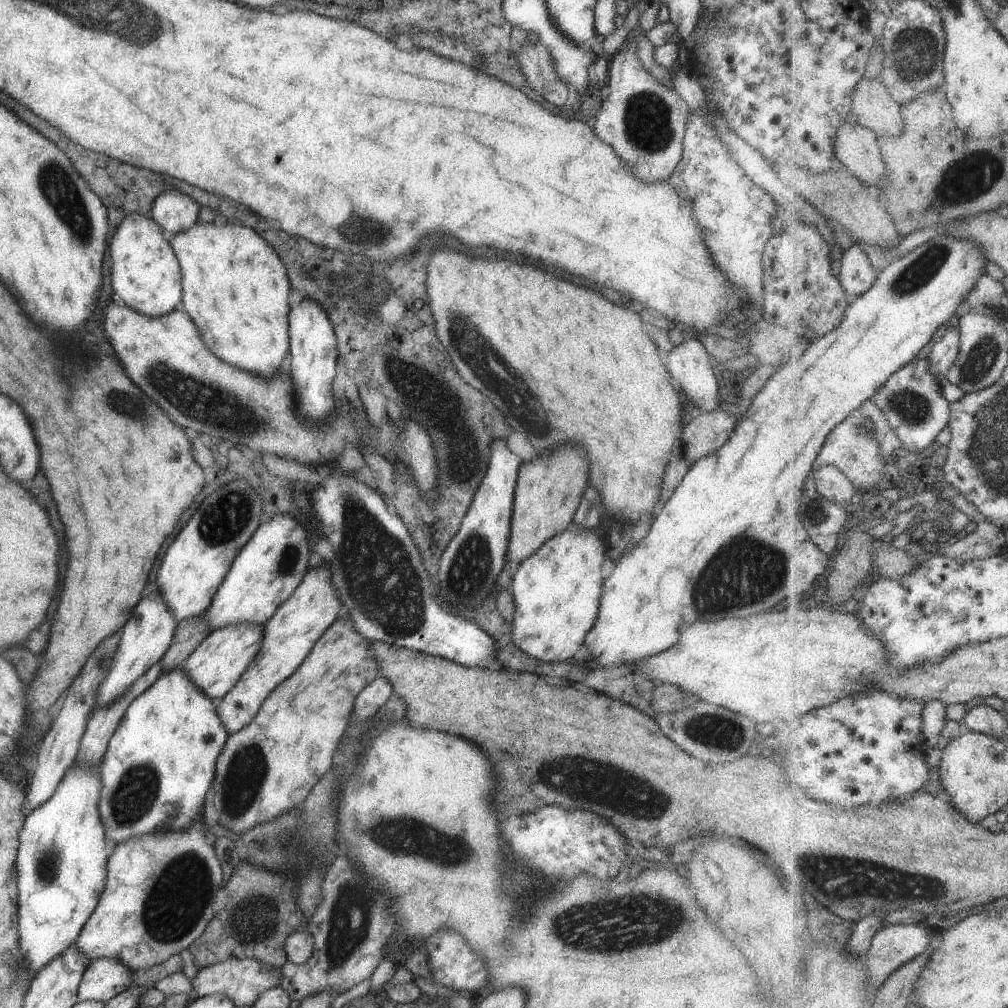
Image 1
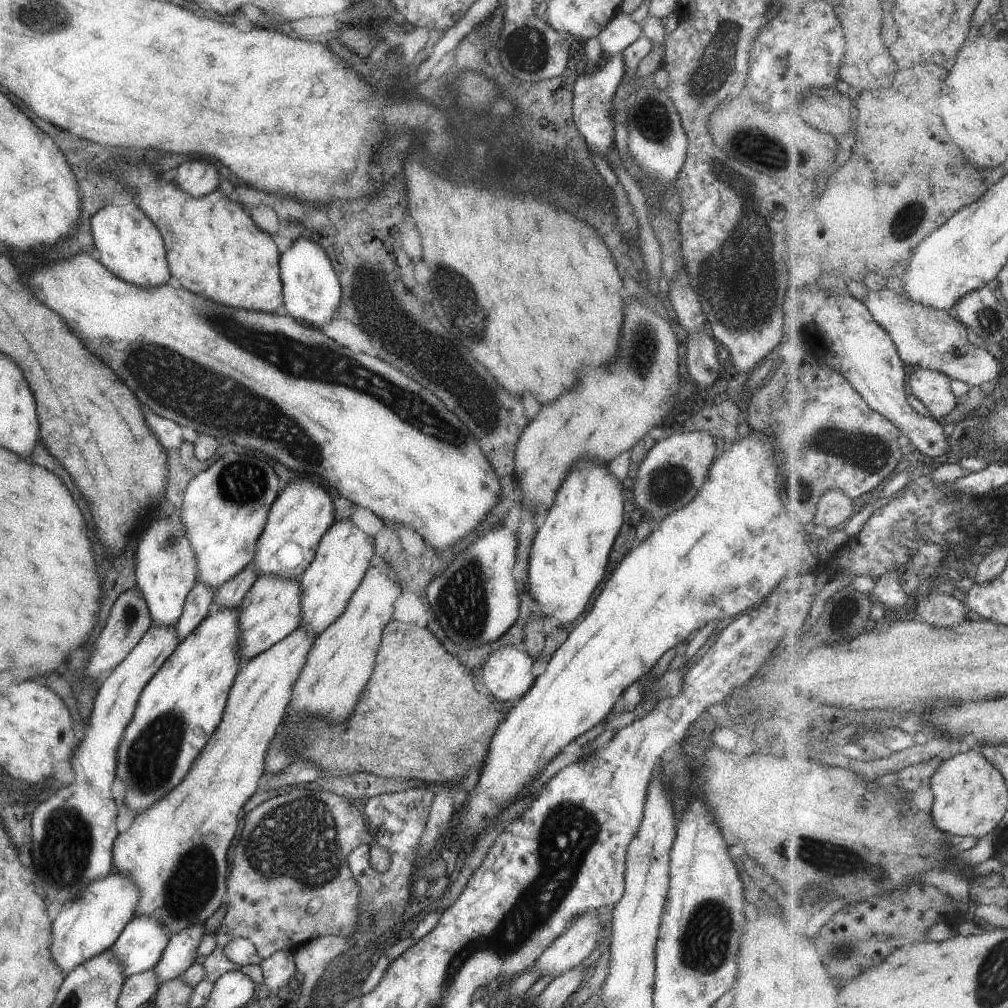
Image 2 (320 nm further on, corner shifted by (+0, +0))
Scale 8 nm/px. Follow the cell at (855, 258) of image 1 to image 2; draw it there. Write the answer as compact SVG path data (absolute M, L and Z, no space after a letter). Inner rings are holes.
M891 288L869 290L865 302L874 319L894 339L907 368L939 371L971 386L1003 376L1003 367L995 350L973 346L967 340L967 327L953 312L922 305Z

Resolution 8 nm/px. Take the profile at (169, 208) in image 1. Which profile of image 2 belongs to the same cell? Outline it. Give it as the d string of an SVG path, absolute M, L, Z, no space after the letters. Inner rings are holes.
M185 160L175 170L175 184L194 197L215 190L217 182L219 182L219 176L215 166L203 160Z

